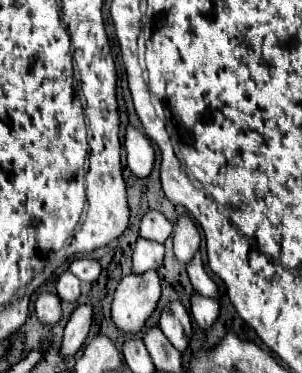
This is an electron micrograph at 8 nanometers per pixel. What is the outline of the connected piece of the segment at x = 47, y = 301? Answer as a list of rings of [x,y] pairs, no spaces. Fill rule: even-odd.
[[[40,294],[34,302],[34,310],[36,310],[36,316],[42,324],[48,324],[48,326],[54,326],[58,324],[60,316],[62,316],[62,310],[60,310],[60,298],[56,294]]]

